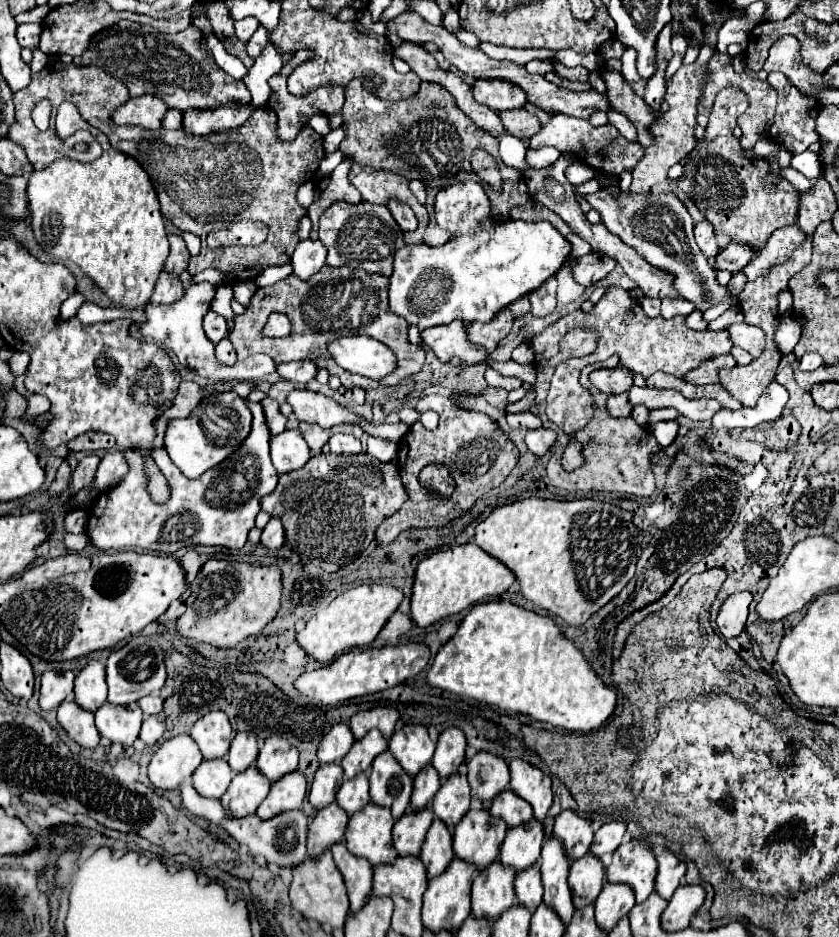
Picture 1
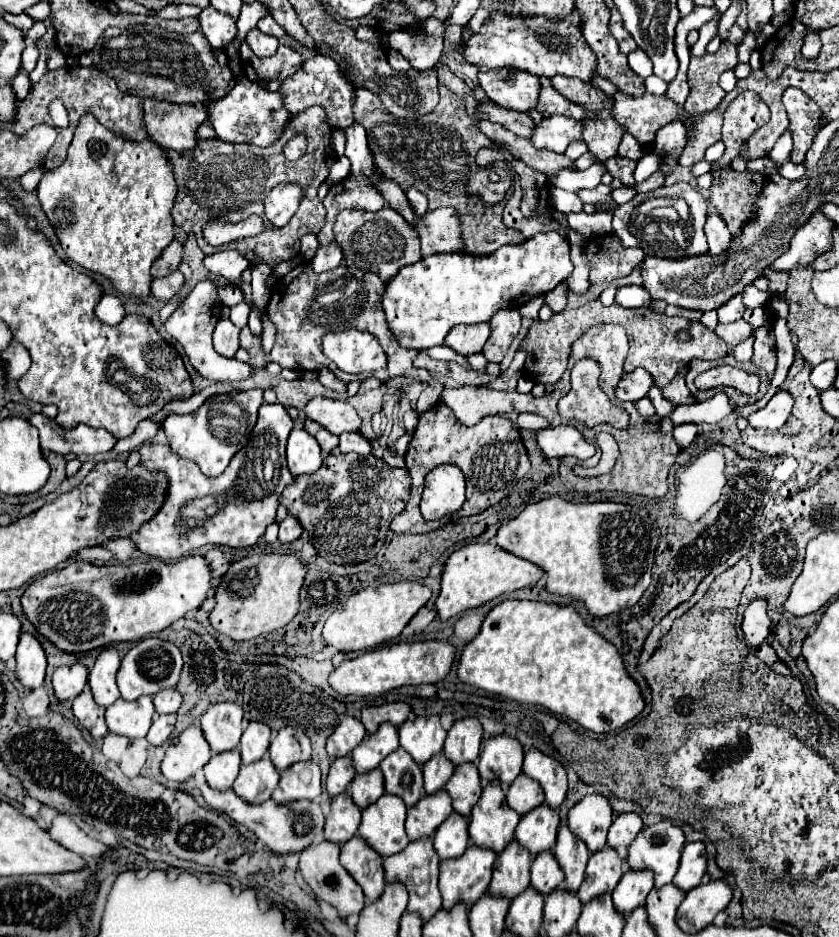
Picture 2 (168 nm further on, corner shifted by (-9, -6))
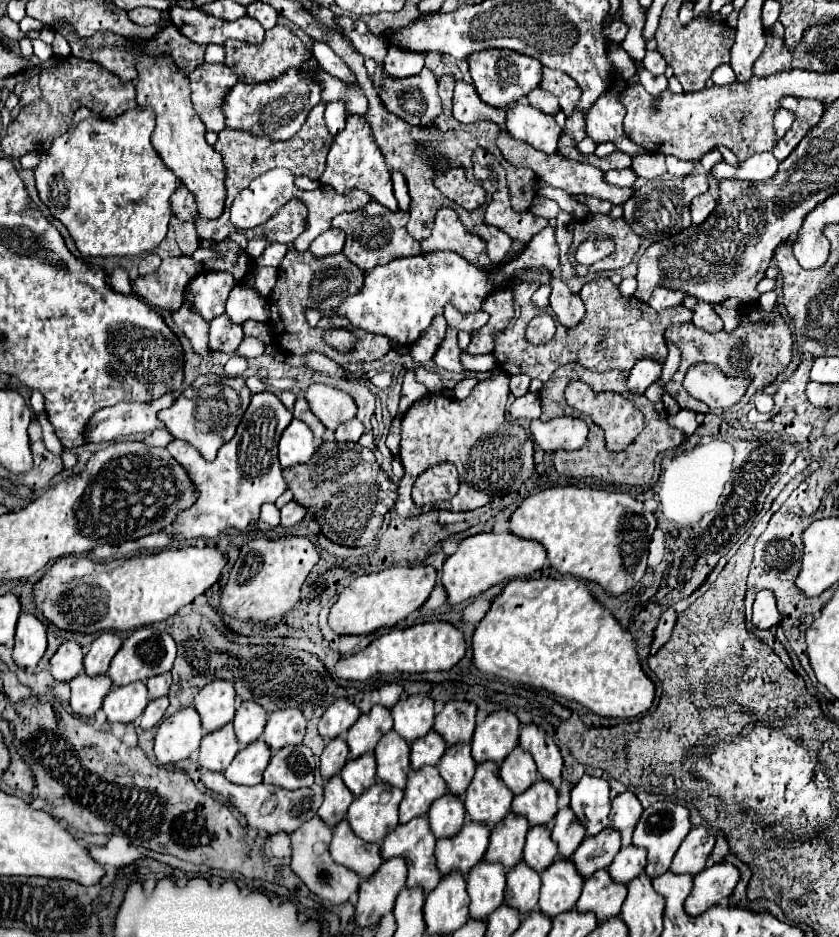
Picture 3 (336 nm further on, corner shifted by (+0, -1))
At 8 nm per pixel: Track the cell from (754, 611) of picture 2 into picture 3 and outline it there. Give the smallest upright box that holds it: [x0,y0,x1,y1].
[752,590,782,628]

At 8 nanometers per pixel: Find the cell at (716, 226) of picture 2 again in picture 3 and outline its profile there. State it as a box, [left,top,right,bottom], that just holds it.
[690,192,716,224]

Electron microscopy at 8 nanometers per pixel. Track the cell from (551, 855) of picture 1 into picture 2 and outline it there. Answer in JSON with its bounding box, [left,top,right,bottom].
[553,827,589,893]

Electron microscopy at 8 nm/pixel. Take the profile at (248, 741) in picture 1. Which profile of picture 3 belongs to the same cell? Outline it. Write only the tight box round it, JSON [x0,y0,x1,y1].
[234,702,268,748]

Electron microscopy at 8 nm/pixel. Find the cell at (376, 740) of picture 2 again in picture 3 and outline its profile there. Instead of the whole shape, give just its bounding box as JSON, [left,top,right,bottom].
[346,706,392,758]

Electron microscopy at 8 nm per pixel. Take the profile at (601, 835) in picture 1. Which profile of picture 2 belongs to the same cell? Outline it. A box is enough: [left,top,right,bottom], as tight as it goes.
[607,813,643,847]

